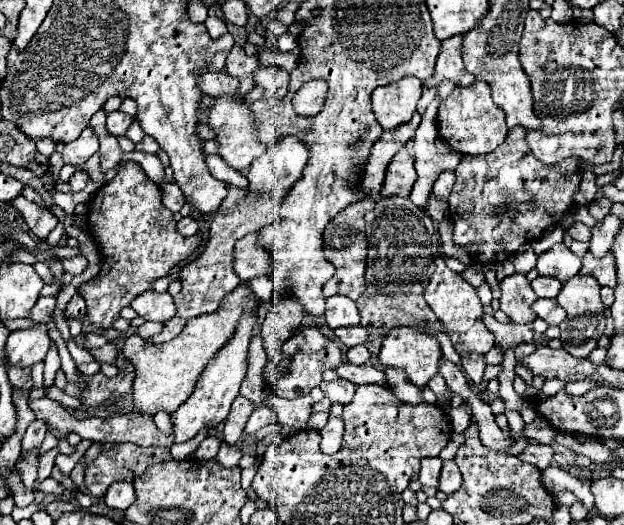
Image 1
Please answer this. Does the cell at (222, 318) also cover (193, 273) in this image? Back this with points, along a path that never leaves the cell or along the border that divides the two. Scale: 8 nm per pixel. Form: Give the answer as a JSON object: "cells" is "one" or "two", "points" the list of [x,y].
{"cells":"two","points":[[171,340],[175,339],[183,331],[185,325],[191,319],[199,315],[215,312],[222,303],[223,297],[229,291],[236,289],[242,282]]}

